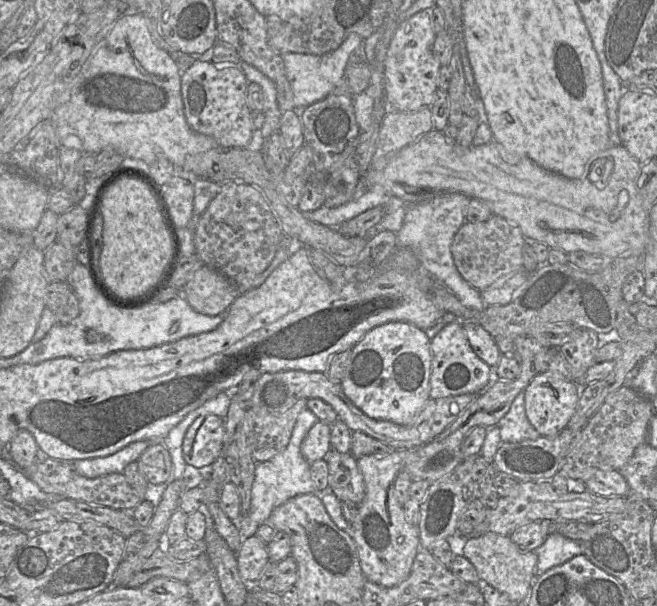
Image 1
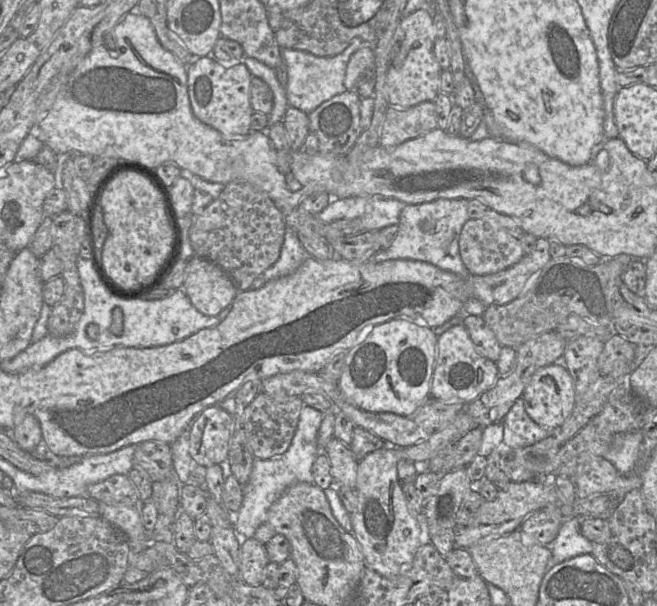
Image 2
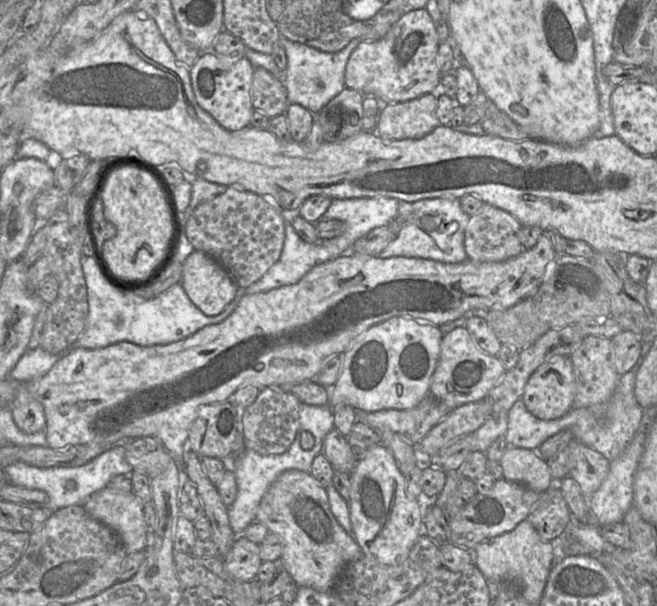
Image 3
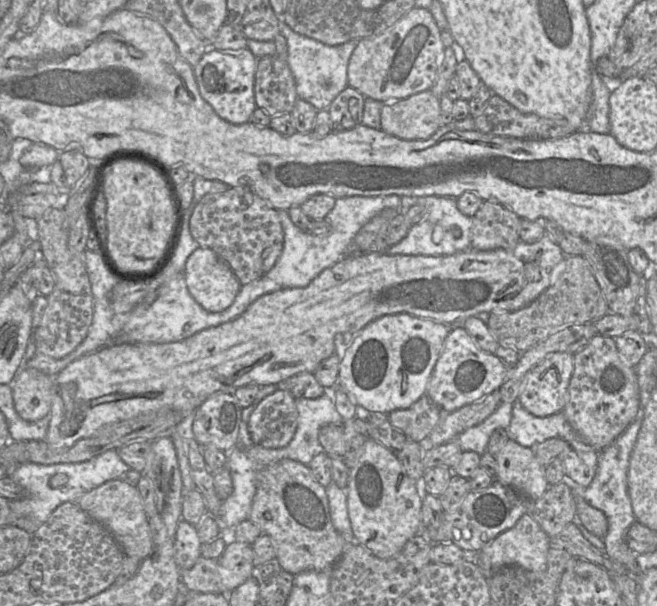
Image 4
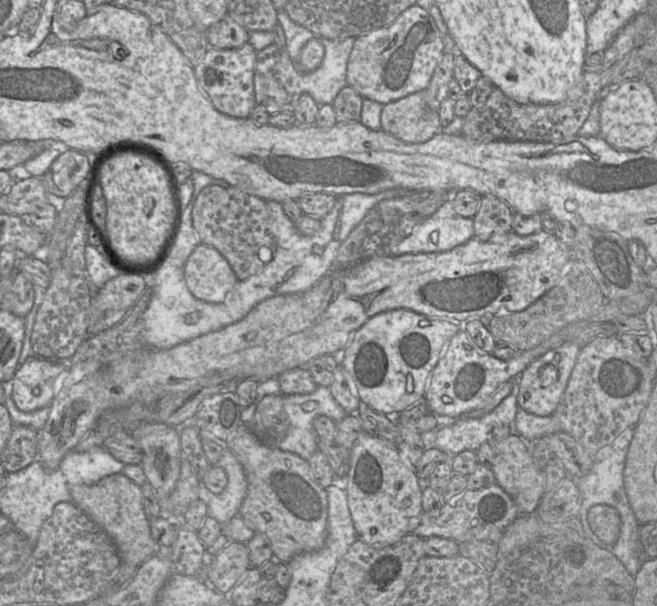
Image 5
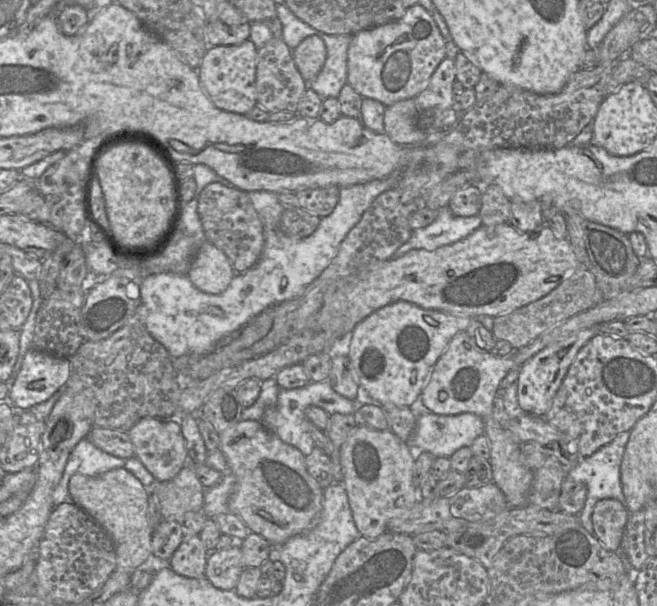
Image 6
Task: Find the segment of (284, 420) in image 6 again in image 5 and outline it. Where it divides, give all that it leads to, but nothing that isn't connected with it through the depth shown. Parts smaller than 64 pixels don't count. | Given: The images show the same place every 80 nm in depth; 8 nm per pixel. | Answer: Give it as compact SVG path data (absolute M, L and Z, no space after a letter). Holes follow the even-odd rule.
M317 386L310 394L284 395L284 410L289 418L287 434L282 439L276 439L277 441L266 441L266 445L292 452L306 461L318 451L318 435L313 426L314 419L324 415L335 422L339 422L347 415L345 410L335 401L330 388L324 386Z

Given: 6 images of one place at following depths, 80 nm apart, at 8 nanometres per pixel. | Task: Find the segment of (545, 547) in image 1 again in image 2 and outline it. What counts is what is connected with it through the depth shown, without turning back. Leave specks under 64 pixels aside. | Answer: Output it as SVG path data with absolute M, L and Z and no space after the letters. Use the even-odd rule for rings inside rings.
M575 516L566 519L557 537L547 546L551 550L551 558L547 570L553 565L581 554L591 554L592 542L581 533L580 523L588 516Z

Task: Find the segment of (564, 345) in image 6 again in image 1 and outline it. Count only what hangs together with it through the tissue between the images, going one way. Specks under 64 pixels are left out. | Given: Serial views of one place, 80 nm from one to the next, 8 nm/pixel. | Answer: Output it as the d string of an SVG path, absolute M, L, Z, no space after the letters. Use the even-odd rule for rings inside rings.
M544 371L532 378L524 389L525 412L528 420L541 436L553 437L567 428L575 413L581 386L553 371Z

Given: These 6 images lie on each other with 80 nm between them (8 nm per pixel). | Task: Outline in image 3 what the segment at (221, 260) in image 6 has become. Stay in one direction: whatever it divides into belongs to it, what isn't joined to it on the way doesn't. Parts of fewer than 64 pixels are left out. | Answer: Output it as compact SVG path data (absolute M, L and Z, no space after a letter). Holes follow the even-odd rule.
M198 250L184 262L181 284L193 304L207 316L219 315L239 295L231 274L216 259Z

